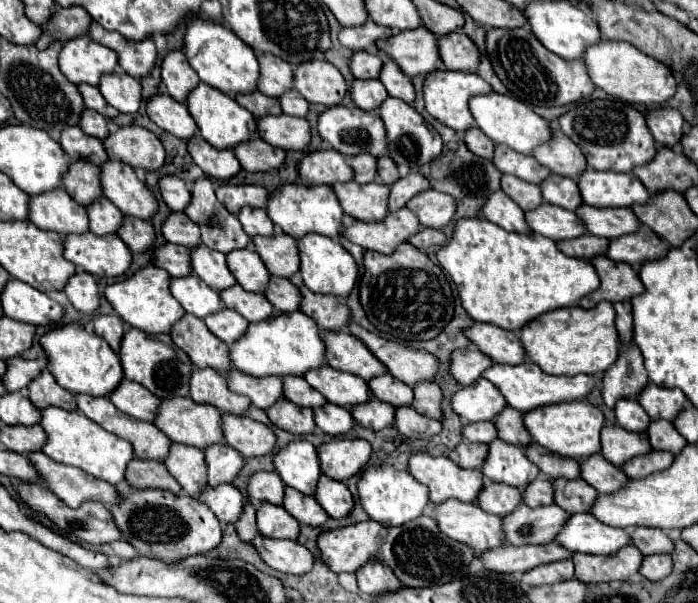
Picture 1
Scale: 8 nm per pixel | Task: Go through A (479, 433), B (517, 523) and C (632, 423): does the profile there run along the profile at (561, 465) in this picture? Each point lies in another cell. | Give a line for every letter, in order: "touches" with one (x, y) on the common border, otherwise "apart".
A: apart
B: apart
C: apart

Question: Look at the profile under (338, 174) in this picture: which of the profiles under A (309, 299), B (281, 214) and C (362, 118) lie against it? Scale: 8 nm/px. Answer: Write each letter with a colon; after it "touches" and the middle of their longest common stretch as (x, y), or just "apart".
A: apart
B: touches (315, 184)
C: touches (337, 151)

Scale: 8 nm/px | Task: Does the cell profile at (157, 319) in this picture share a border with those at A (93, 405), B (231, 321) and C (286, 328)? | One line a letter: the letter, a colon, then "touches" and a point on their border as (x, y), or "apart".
A: apart
B: apart
C: apart

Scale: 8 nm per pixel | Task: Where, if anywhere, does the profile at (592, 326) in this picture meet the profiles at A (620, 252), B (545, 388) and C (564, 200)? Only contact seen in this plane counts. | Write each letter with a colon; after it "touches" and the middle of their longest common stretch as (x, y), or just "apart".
A: apart
B: touches (557, 374)
C: apart

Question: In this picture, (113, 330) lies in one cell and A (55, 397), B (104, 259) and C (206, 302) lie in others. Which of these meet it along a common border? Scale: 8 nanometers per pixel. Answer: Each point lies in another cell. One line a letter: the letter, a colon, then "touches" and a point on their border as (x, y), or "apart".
A: apart
B: apart
C: apart

